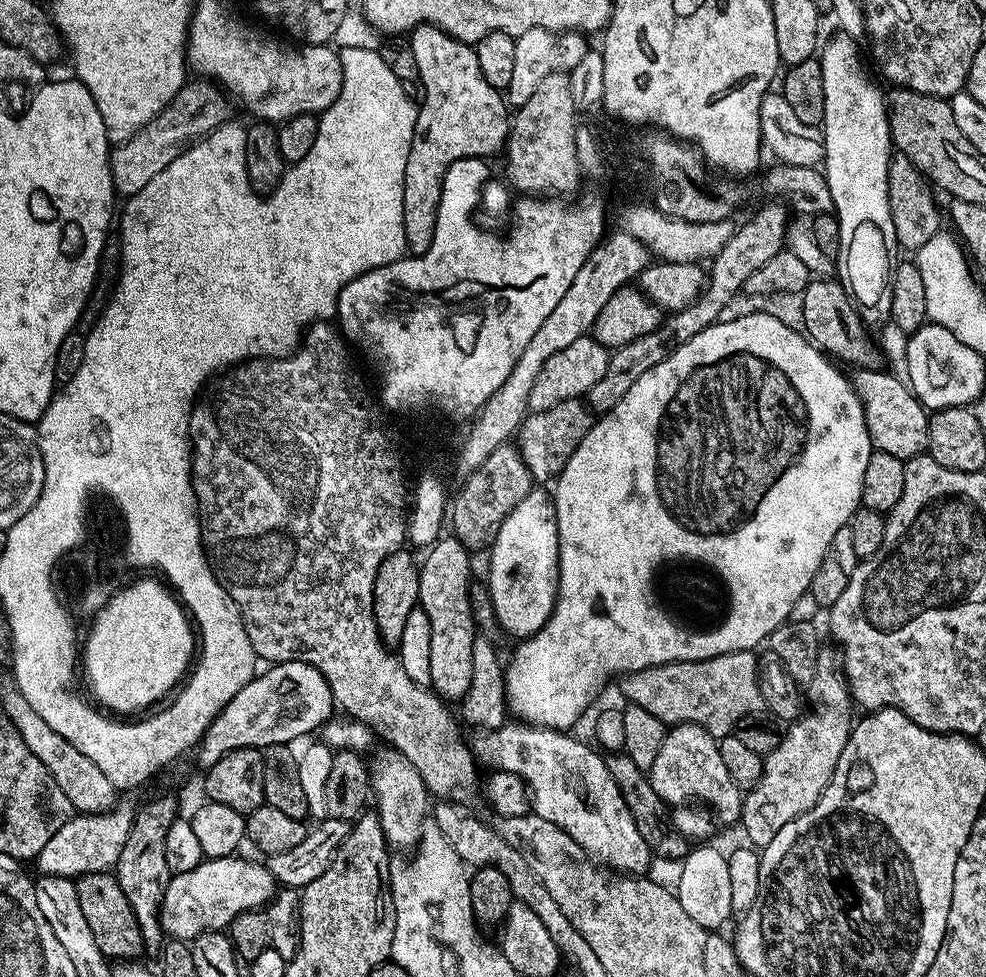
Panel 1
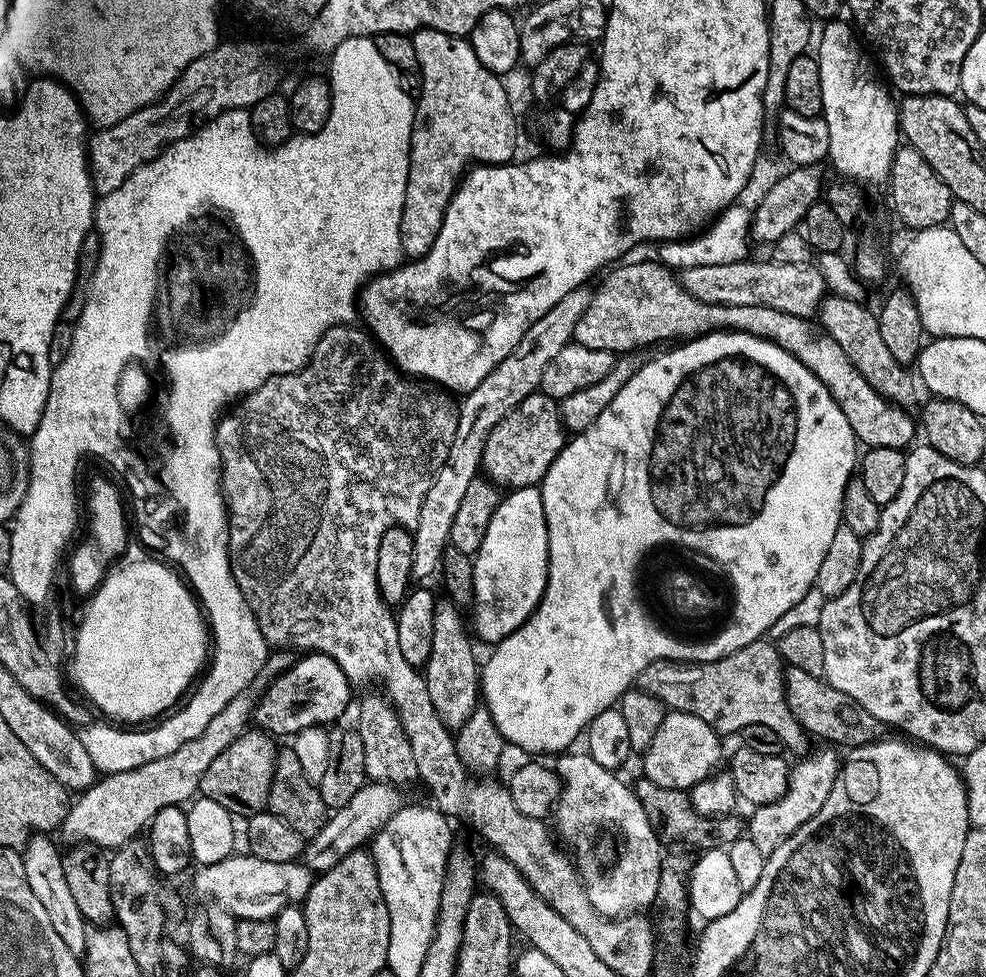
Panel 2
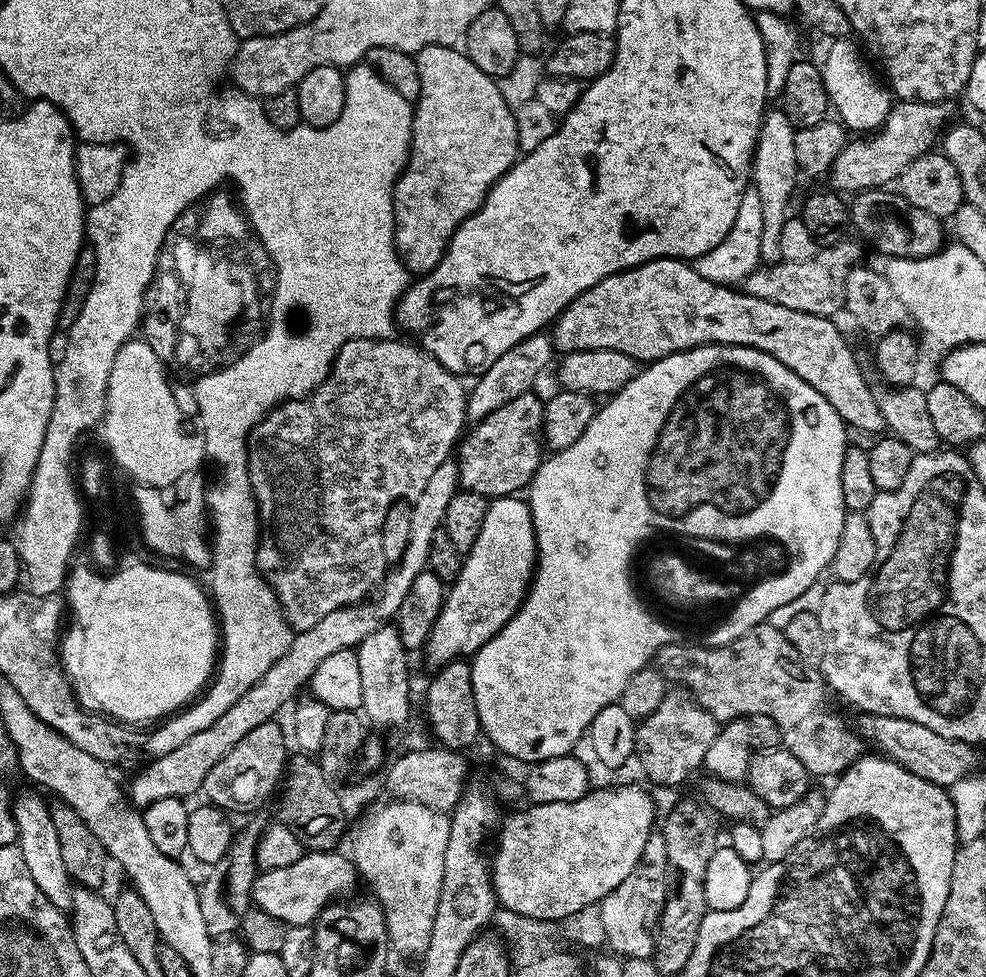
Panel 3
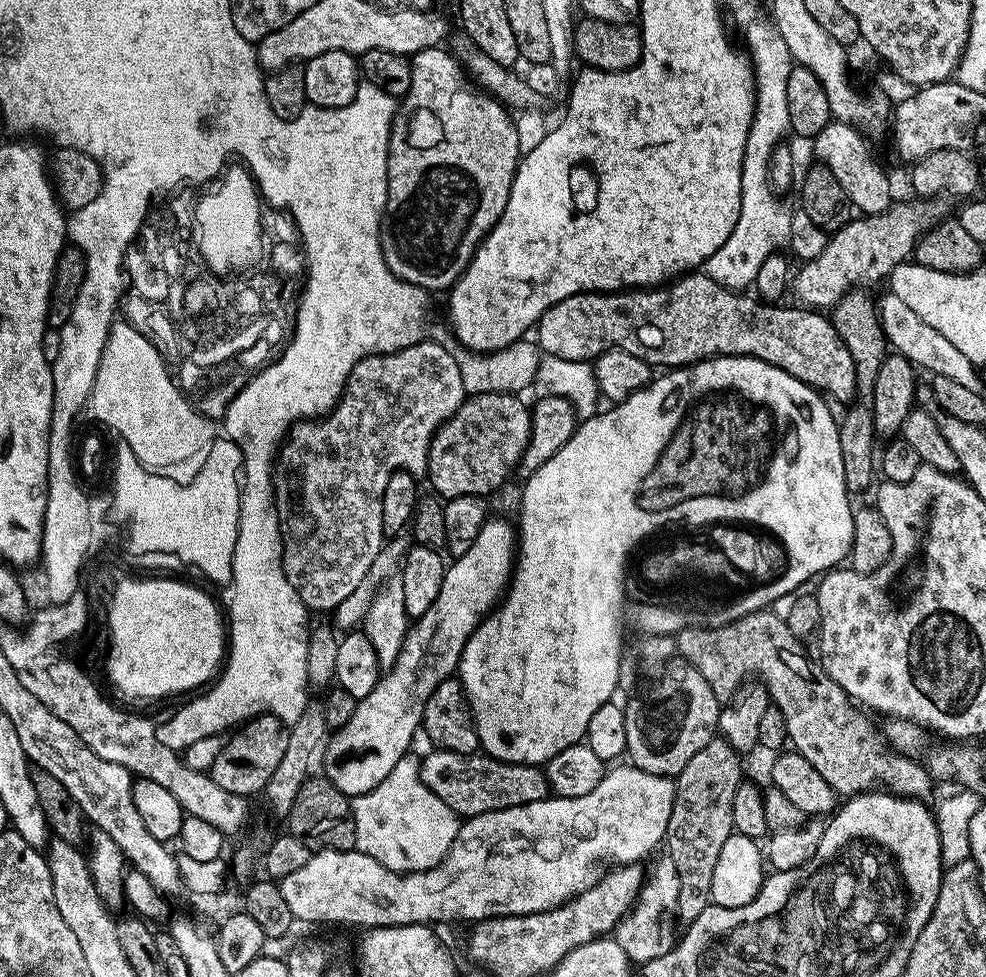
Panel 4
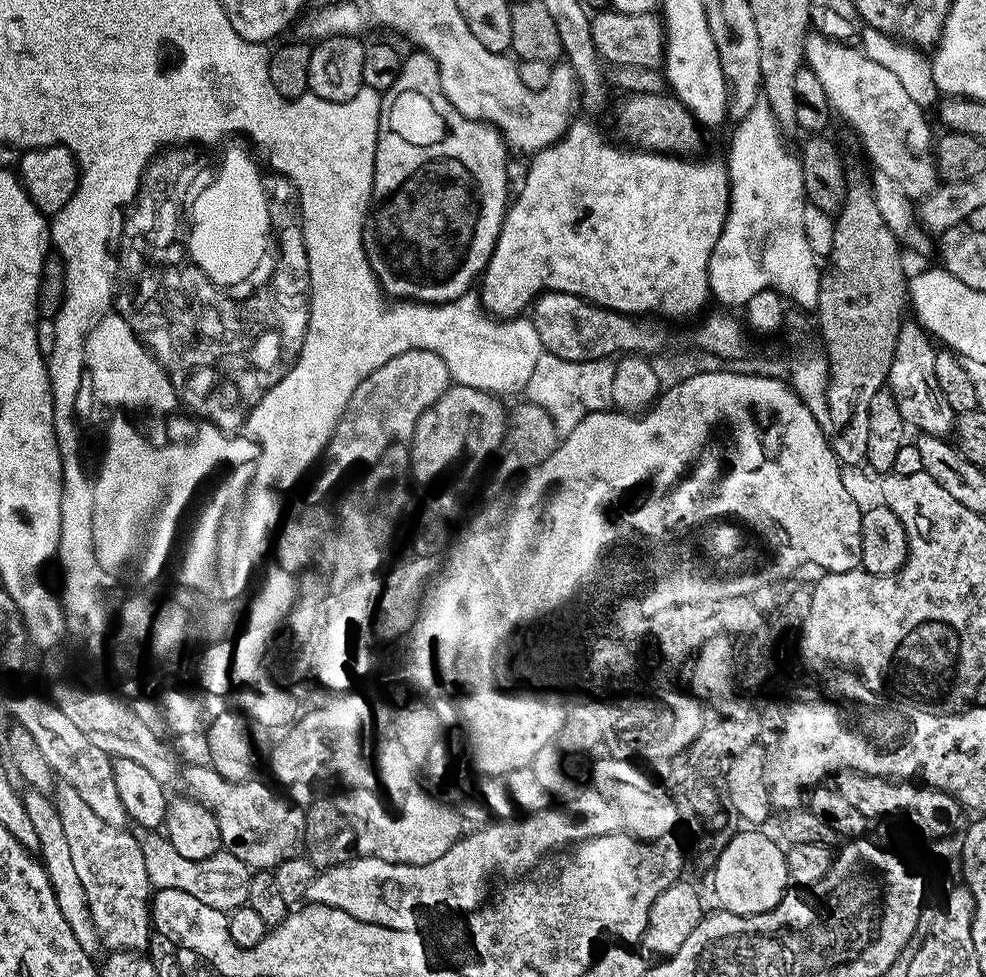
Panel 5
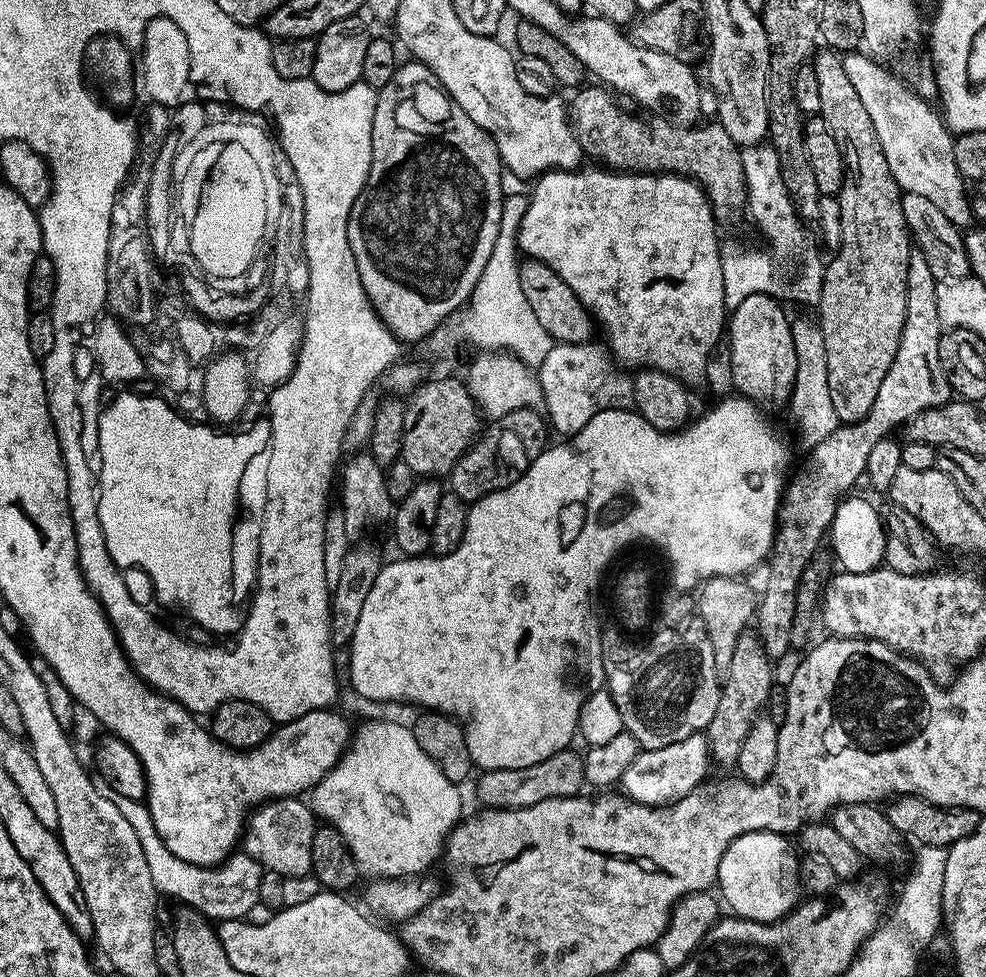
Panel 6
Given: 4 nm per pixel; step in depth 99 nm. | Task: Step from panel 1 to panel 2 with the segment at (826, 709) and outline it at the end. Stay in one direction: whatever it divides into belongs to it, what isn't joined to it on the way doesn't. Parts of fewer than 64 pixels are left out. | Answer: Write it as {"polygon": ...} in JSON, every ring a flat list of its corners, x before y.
{"polygon":[[820,747,824,748,801,755,797,759,801,760,791,765,788,773,788,789,780,798,751,809,752,817,747,817,746,820,746,835,754,842,754,846,758,846,764,857,769,856,794,830,798,830,798,826,810,822,810,818,814,818,814,814,822,810,826,798,830,798,830,790,840,773,842,760,841,757,836,757,835,747]]}

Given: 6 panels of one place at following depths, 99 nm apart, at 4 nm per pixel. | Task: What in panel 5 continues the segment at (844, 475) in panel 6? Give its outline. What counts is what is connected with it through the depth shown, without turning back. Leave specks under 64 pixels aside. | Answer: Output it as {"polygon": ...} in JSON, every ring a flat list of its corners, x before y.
{"polygon":[[905,319,900,326,894,362,890,362,887,387,895,396,905,421,913,429,921,428,919,431,929,436,947,437,956,427,958,413,950,406,950,402,946,402,942,386,938,386,938,374,934,374,934,358,937,351,933,337,925,332,923,325,915,319]]}

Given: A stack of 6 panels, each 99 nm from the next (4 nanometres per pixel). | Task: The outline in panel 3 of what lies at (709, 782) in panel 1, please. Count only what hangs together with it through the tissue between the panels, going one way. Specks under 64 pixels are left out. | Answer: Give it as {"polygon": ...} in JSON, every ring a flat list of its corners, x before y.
{"polygon":[[669,694,662,702,662,706,654,710,654,714,650,714,636,725,635,759,640,759,641,770,656,784,680,784,696,767,699,769,718,729,718,722,704,707,697,704,689,695,680,695]]}

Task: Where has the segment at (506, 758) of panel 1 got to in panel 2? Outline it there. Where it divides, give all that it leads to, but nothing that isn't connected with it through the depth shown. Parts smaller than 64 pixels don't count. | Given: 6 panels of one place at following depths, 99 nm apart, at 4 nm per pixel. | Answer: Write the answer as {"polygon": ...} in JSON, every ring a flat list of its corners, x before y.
{"polygon":[[569,751,561,755,554,769,560,778,563,788,560,799,554,805,555,827,560,827,559,835,572,840,572,844,580,852,588,852,592,848,591,836,599,828,617,828,620,840,624,845,620,848,620,857,616,865,608,872,605,880,591,889,592,905,604,916,619,918,643,913,644,908,654,904,660,885,660,867,666,855,662,847,662,837,656,827,646,818,642,810,642,802,638,802,635,791,619,780,617,773,606,766,598,766,587,751]]}

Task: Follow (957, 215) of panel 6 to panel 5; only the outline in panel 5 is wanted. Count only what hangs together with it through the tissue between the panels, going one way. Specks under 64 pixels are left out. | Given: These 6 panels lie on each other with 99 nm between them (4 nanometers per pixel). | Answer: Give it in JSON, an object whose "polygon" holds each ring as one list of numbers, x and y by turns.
{"polygon":[[812,34,804,43,804,58,807,67,812,68,814,74,818,74,822,81,822,86,826,89,826,98,830,98,832,103,833,113,848,120,853,130,860,135,864,148,872,159,871,167,888,175,893,182,898,182,900,189,908,196,929,196,938,187,938,173,934,155,934,135,932,136,932,128,924,117,927,116,925,109,920,108,918,102,914,102,906,94,906,89,900,85,897,76,890,74,890,70,878,66,878,62,870,62,870,58,866,58,866,54,859,47,852,47,856,46,832,40,829,36]]}

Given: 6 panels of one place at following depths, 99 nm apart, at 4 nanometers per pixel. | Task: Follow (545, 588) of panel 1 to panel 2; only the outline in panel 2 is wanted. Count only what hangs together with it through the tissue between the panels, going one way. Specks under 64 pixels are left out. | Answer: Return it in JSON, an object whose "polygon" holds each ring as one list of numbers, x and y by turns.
{"polygon":[[535,491,510,492,501,495,493,503,486,530,482,532,482,542,478,542,471,557,471,599,470,604,458,608,459,635,469,645,488,650,526,618,528,612,535,607,536,600,540,597,540,588,544,585,544,530]]}

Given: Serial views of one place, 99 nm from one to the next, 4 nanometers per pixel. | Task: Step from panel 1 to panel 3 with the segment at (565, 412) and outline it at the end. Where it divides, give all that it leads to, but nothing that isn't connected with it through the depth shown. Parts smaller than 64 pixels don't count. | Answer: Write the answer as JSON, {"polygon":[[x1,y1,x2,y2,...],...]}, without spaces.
{"polygon":[[535,391,523,392,518,398,498,406,498,410,475,421,463,433,458,444,460,488,463,491,485,498,495,498,515,496,531,485,546,456,545,401,539,400,536,395]]}

